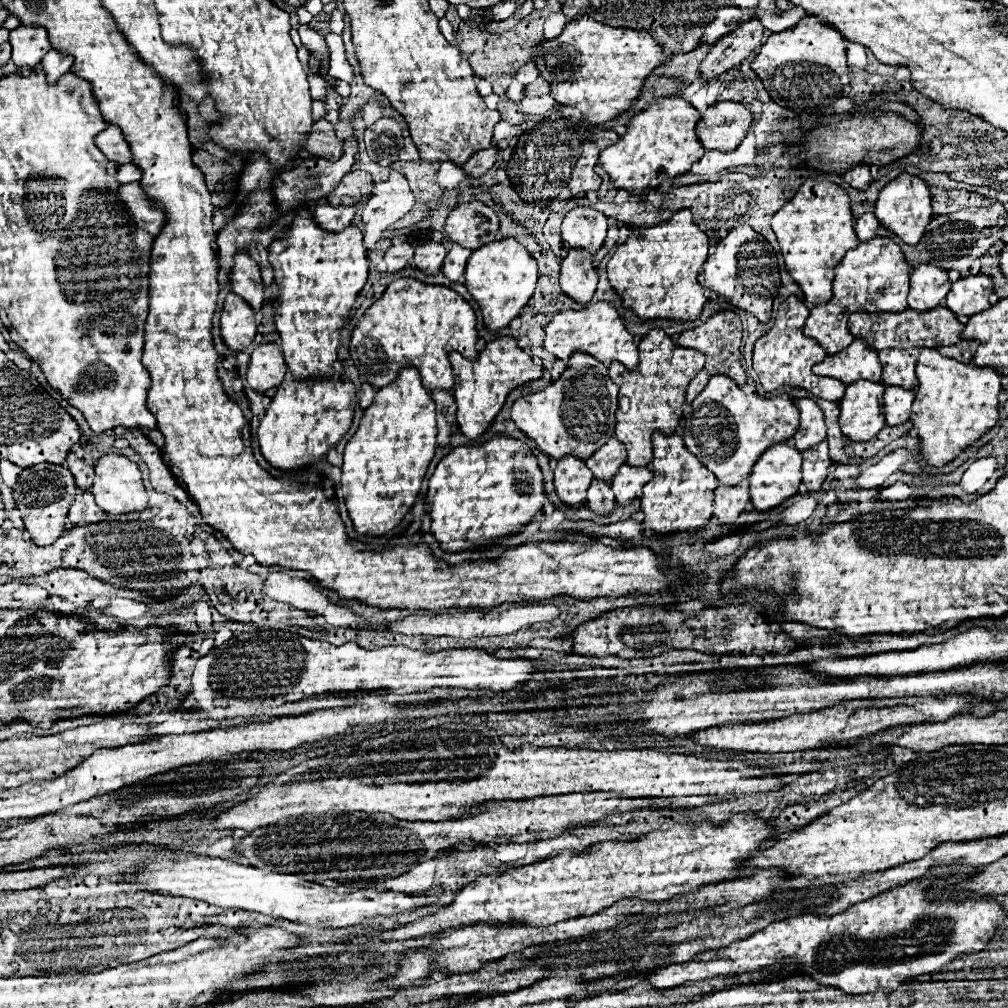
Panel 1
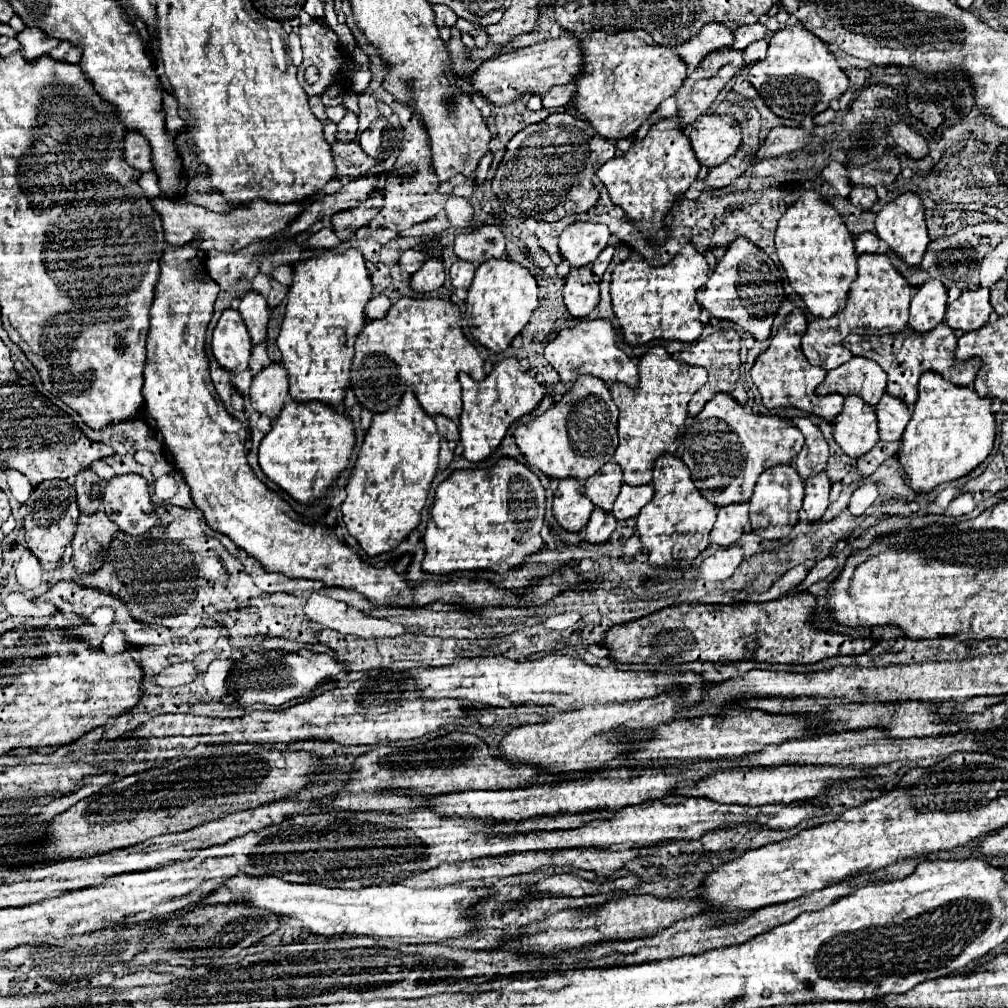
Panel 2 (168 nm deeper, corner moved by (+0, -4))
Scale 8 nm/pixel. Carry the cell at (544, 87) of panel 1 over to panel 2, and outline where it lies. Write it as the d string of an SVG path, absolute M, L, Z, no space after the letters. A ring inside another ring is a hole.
M563 84L563 86L549 88L549 90L545 92L545 96L543 96L543 106L545 106L545 108L569 106L573 92L575 92L575 84Z

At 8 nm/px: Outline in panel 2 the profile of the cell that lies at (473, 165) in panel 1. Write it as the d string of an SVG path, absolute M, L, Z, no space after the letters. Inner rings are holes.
M459 174L459 176L453 176L449 182L443 182L441 186L439 186L439 190L443 192L443 194L457 194L457 196L471 196L473 192L475 192L475 180L471 178L471 176L463 176L463 174Z

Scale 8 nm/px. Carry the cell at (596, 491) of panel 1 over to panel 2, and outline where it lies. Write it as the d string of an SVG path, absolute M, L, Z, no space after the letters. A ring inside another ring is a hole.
M595 508L591 512L591 518L587 522L587 534L585 534L585 540L591 542L591 544L597 544L597 542L605 542L609 540L609 536L613 534L617 526L617 520L613 518L611 512L605 512L601 508Z

